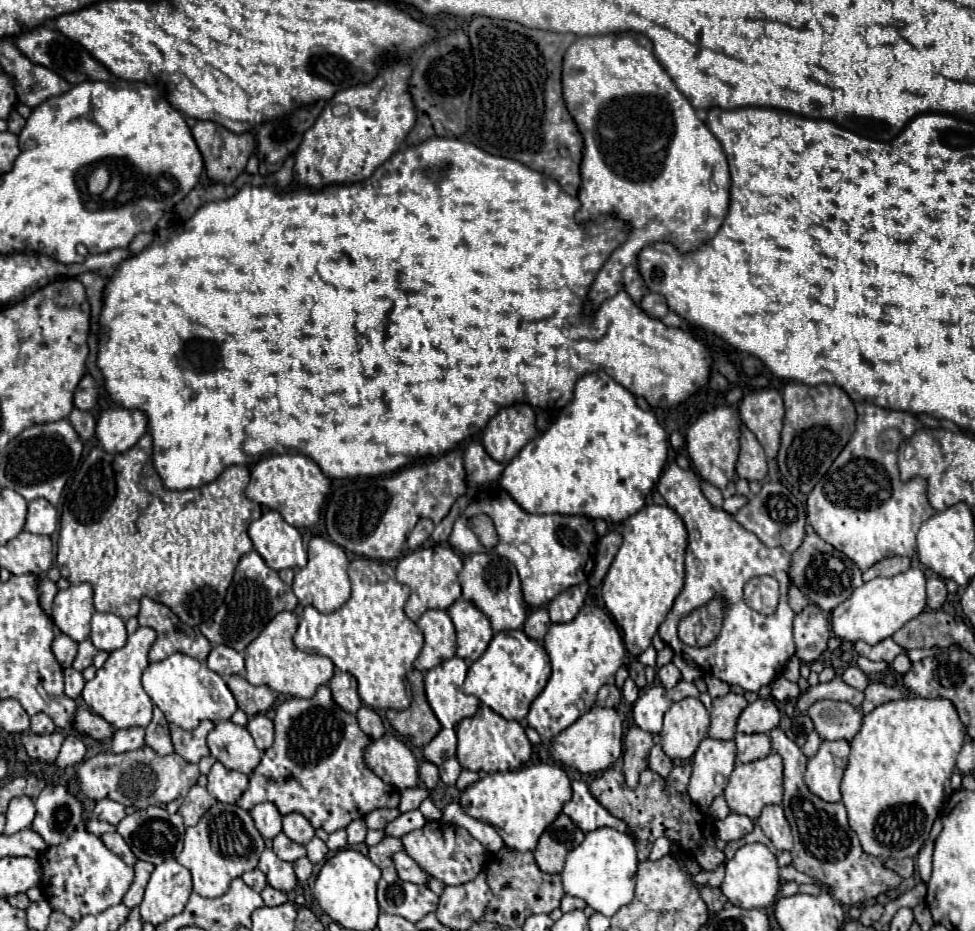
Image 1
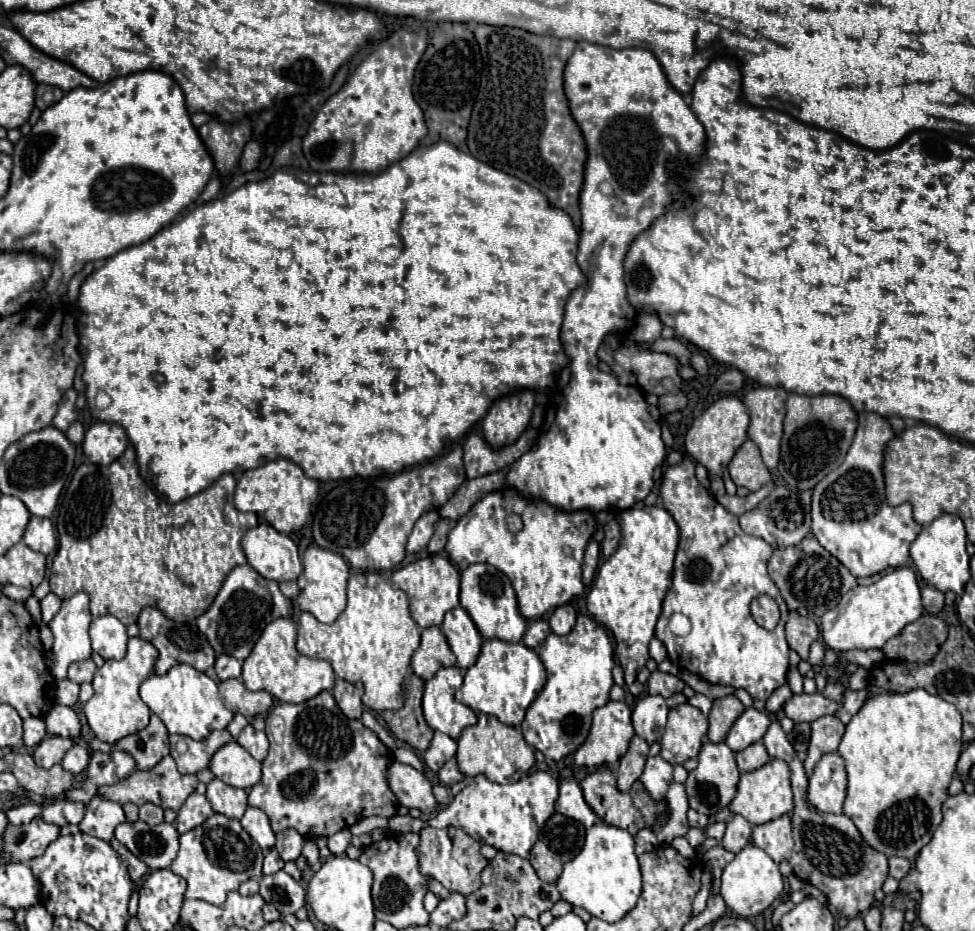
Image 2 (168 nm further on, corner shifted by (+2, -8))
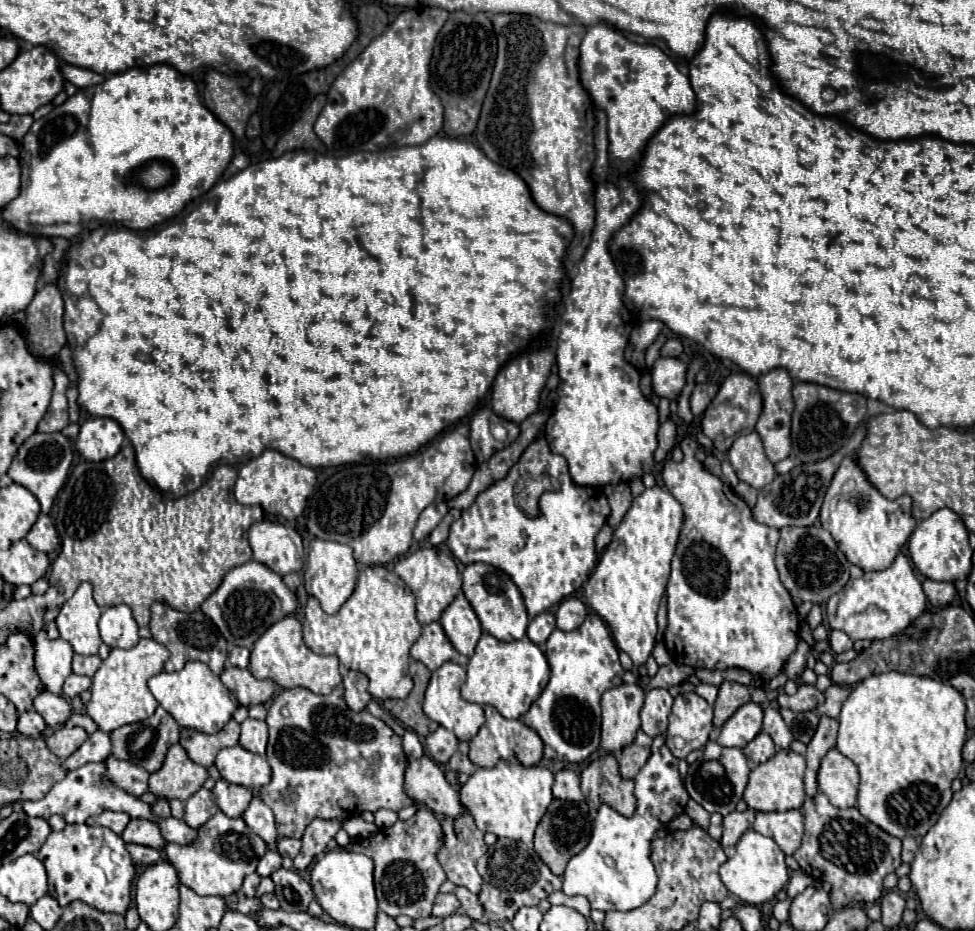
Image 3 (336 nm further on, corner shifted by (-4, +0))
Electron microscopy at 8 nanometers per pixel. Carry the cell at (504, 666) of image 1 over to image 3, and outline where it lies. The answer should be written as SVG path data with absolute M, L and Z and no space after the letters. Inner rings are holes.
M483 632L475 654L467 664L467 682L461 688L461 696L469 702L491 704L505 718L521 718L527 714L533 700L539 698L549 682L549 664L545 654L527 636L513 642L497 640L495 636Z

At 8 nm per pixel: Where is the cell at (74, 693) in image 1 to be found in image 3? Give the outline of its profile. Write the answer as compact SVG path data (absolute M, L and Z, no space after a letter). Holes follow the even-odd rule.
M71 674L65 684L63 684L63 696L65 698L73 698L79 696L83 690L87 690L91 686L91 678L89 676L79 676L79 674Z

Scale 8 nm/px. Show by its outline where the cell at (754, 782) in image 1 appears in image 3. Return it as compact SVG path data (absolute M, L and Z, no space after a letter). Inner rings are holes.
M779 750L771 760L751 770L743 800L755 812L783 812L783 810L801 808L805 800L803 774L805 774L805 758L793 750Z

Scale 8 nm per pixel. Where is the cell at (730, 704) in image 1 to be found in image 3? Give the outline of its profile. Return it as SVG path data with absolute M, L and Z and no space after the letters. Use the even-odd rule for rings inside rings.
M723 682L719 686L719 696L715 700L715 718L713 724L715 728L721 728L743 704L751 700L749 688L737 682Z

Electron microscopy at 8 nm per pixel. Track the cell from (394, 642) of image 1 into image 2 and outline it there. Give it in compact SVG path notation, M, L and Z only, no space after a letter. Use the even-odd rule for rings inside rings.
M355 572L347 586L347 608L333 624L321 624L313 614L303 612L297 626L297 650L303 656L327 660L335 674L347 682L363 682L365 708L383 712L403 706L399 694L421 632L411 618L407 594L393 588L385 574Z

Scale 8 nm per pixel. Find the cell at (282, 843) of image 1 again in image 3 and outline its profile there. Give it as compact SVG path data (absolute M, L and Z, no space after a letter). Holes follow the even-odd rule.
M267 850L267 854L261 858L257 866L257 874L271 876L271 872L275 872L277 868L281 868L281 854L277 850Z

